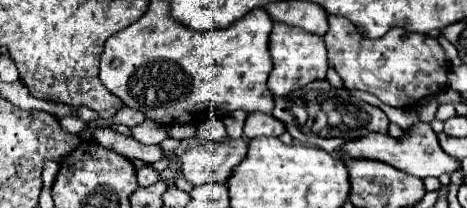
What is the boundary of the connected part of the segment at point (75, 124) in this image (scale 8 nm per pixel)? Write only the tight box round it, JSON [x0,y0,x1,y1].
[58,116,86,134]

